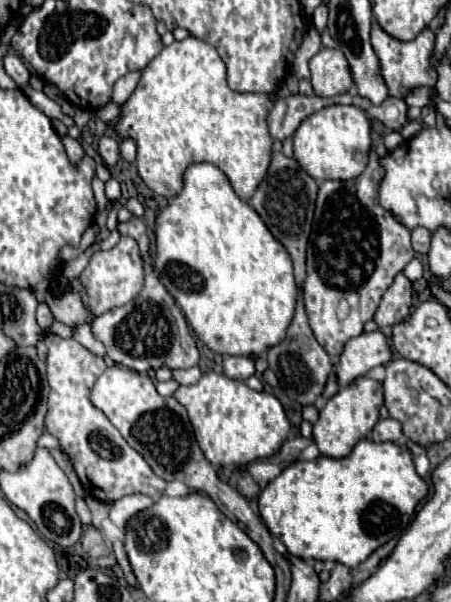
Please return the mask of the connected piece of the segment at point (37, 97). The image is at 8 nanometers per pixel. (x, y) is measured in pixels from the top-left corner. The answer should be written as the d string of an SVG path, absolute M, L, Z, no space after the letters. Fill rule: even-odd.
M26 86L26 88L23 89L23 92L30 102L32 102L36 108L42 110L42 112L44 112L51 120L58 119L68 128L75 124L73 118L63 114L60 105L46 96L43 91L37 91L31 86Z

